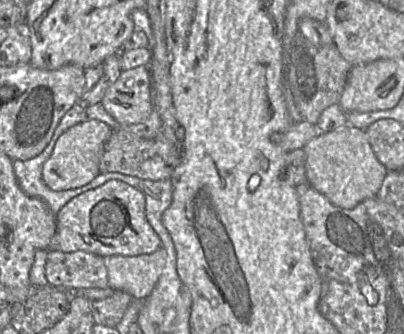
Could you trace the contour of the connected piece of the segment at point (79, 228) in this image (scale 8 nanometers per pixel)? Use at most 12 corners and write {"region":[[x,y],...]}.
{"region":[[119,180],[55,215],[49,250],[150,254],[145,197]]}

